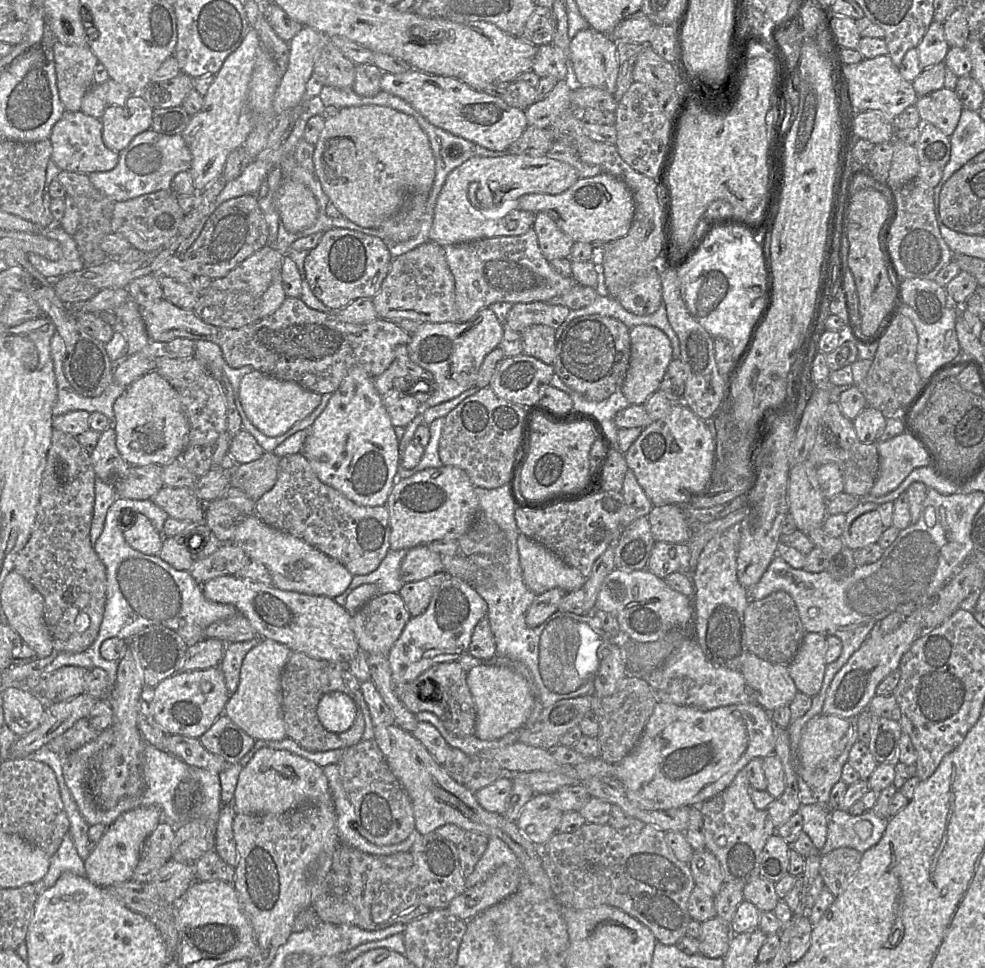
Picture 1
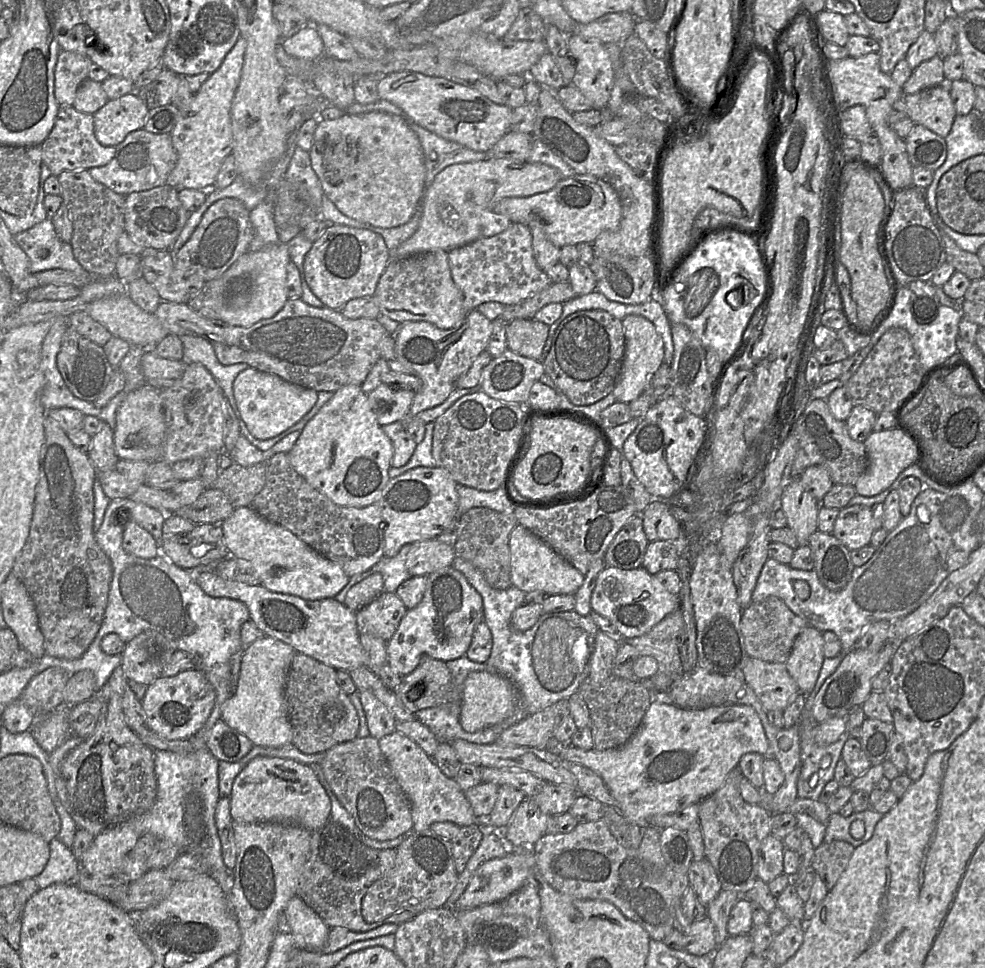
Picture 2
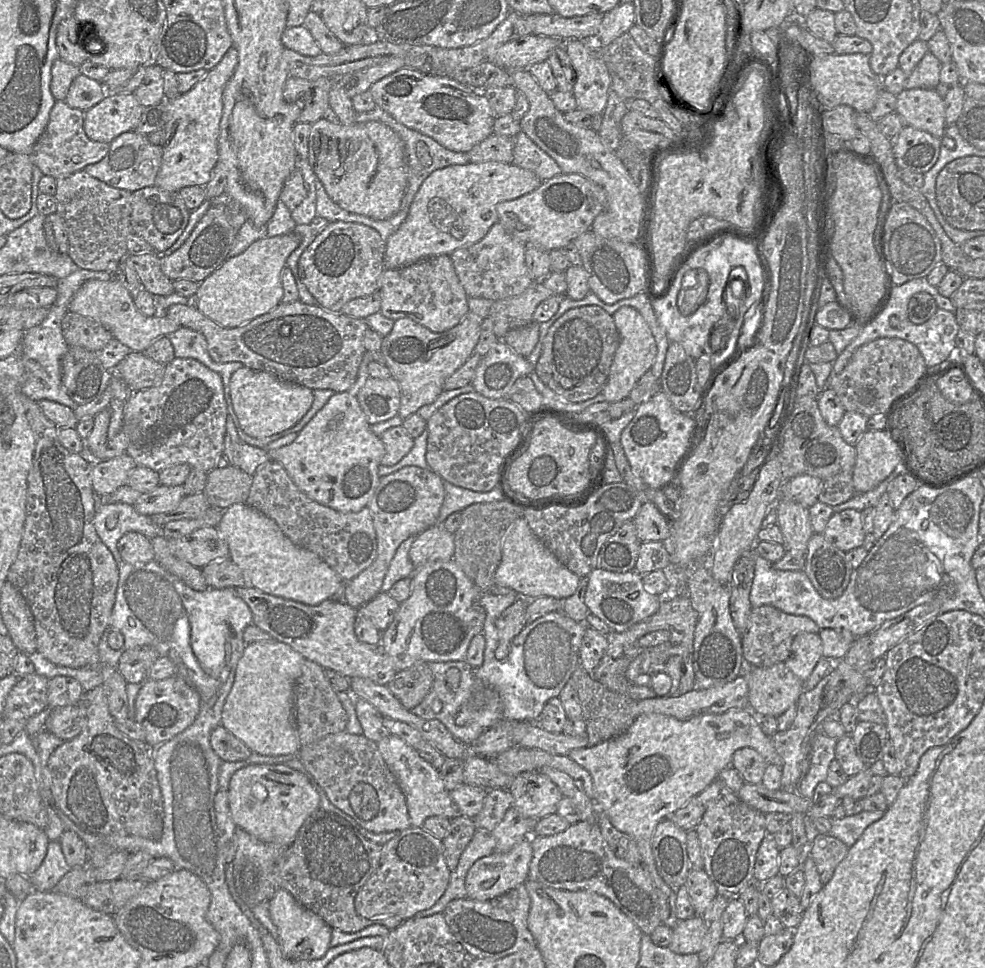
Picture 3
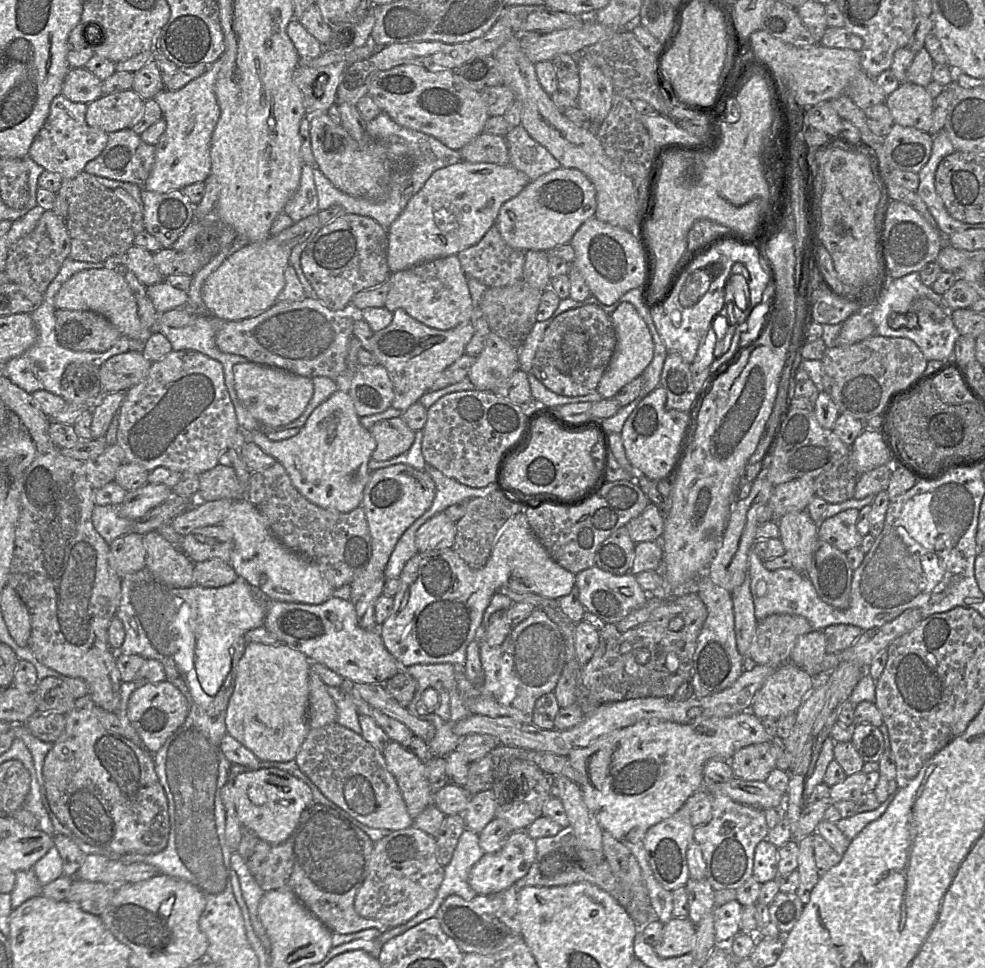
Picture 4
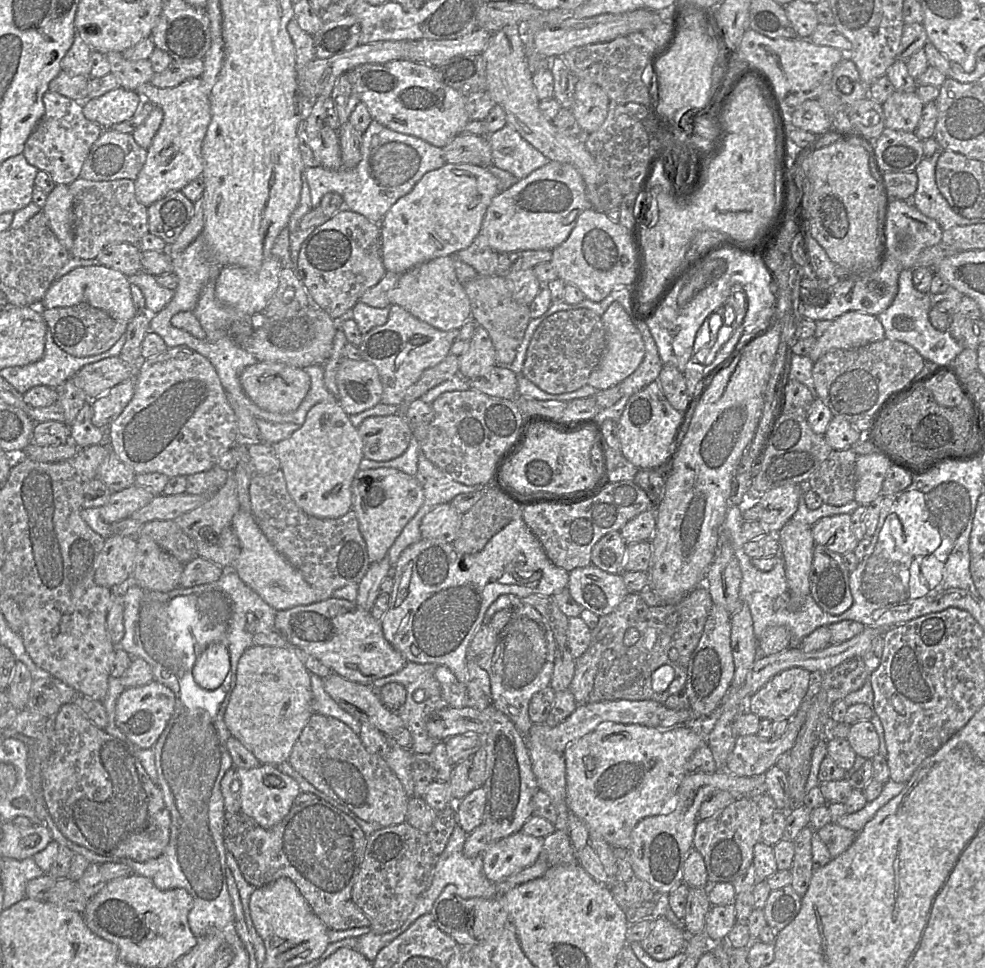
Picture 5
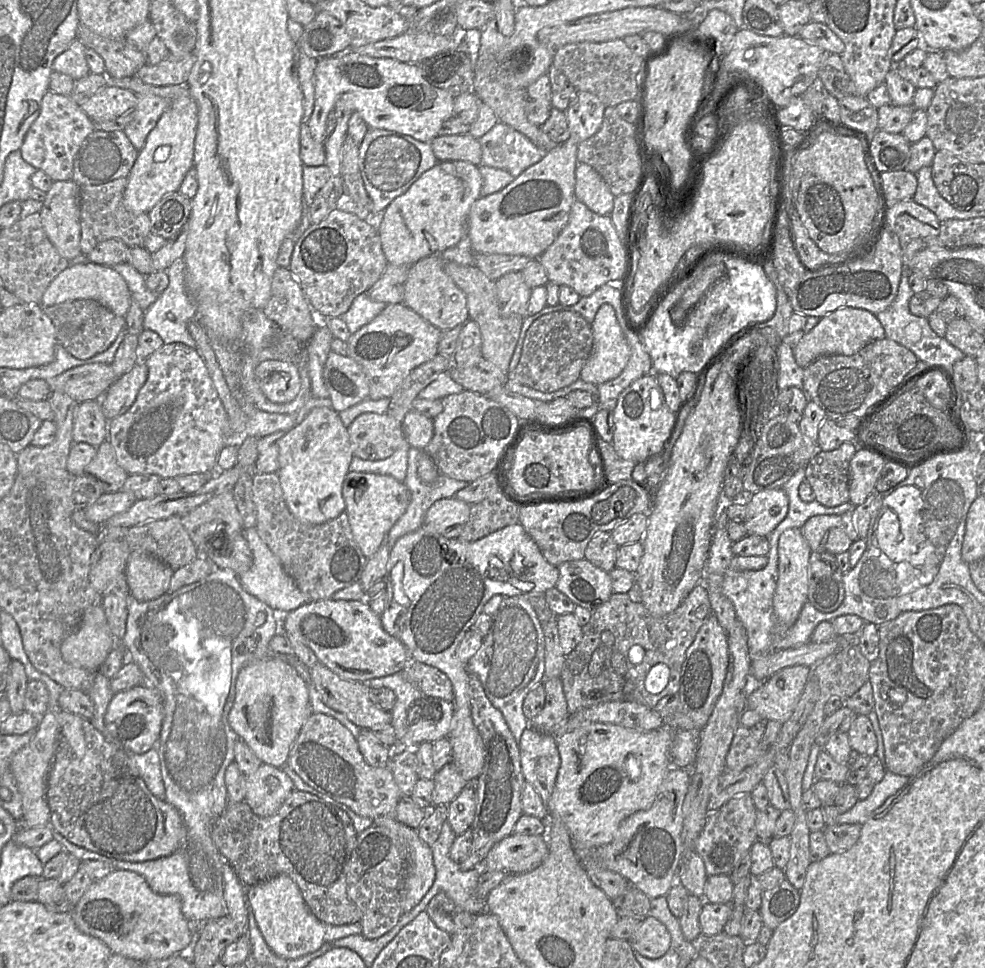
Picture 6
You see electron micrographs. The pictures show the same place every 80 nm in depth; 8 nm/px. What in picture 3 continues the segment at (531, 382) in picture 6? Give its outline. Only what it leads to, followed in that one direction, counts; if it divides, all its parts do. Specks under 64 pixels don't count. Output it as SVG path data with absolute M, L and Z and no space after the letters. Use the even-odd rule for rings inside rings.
M596 305L570 309L549 328L534 373L569 402L587 401L602 392L619 343L613 316L604 309Z

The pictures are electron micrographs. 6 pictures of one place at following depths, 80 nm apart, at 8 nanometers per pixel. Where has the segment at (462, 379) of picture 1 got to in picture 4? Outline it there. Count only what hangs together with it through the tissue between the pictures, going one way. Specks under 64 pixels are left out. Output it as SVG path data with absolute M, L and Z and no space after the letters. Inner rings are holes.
M399 308L393 313L392 322L384 329L374 332L371 353L389 375L393 385L394 399L391 406L404 412L429 391L438 375L465 354L466 345L474 335L472 323L463 323L449 330L430 328Z

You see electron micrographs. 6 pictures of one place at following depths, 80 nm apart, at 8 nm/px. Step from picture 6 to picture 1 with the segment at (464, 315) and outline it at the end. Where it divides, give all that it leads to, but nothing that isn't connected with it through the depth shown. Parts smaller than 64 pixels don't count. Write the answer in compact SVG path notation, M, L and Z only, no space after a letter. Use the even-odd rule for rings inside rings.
M428 241L392 258L390 270L372 300L380 319L410 319L430 323L457 322L454 277L447 264L444 248Z

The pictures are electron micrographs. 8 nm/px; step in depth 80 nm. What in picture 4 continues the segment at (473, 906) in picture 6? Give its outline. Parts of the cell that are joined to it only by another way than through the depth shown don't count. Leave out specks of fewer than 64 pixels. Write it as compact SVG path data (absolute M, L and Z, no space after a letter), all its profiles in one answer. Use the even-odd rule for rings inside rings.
M464 830L454 850L451 861L444 866L444 878L433 902L424 910L418 912L404 925L406 931L425 919L434 917L443 901L452 894L457 894L465 900L477 895L468 883L468 877L473 865L485 854L478 841L478 833Z

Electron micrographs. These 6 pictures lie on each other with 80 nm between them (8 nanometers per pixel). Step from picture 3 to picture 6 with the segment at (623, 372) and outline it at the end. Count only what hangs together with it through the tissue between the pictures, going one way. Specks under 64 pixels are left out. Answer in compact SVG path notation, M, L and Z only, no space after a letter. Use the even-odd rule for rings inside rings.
M603 304L591 323L593 346L580 379L599 385L618 377L630 358L630 348L614 308Z

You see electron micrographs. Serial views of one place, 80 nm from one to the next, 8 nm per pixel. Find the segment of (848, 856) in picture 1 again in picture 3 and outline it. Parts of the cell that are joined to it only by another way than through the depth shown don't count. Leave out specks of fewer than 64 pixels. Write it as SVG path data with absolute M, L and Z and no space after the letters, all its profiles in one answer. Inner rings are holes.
M819 834L811 844L811 857L814 860L823 886L828 883L849 851L849 847L839 839Z

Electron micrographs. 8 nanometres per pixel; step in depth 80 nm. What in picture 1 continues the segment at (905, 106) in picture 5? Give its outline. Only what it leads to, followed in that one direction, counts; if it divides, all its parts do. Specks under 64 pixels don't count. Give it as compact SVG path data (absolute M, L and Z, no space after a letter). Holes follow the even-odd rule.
M945 87L920 96L915 107L922 121L933 124L948 137L955 131L964 110L955 90Z

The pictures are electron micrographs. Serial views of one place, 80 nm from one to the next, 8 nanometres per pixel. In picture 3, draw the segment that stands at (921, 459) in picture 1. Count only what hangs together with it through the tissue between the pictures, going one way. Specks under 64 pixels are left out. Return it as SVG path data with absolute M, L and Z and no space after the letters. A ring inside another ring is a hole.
M885 429L867 430L854 446L856 462L852 480L855 494L873 490L901 465L898 446Z

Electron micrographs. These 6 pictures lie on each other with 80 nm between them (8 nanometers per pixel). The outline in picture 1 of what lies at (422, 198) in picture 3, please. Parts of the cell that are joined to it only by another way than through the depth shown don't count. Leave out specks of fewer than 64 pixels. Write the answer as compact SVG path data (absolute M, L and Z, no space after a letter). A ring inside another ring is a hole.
M504 155L499 157L472 157L452 170L437 198L429 241L444 247L484 238L499 236L519 236L532 228L536 215L524 210L511 210L500 218L486 217L483 212L473 206L468 199L468 186L477 182L479 187L476 199L487 211L501 200L517 200L526 194L557 195L571 187L579 176L571 165L543 156Z

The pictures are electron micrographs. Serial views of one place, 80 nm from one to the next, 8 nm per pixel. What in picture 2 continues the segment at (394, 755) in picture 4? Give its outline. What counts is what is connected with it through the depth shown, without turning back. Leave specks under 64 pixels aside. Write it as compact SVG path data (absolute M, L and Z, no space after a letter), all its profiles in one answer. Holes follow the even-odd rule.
M394 731L378 740L394 777L411 803L413 830L429 830L435 822L452 822L459 827L478 824L485 827L484 819L478 818L456 781L442 773L433 759L414 741Z

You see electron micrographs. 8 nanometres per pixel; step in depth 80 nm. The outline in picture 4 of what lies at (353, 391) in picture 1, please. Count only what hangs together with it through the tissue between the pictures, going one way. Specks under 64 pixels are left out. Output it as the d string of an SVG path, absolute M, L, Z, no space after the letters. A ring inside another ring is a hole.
M337 390L321 403L308 417L299 433L292 438L271 441L262 430L252 430L247 433L246 441L256 444L275 458L284 467L295 489L311 503L340 513L349 513L361 507L364 488L371 473L368 463L376 448L376 441L360 423L360 417L348 392Z

